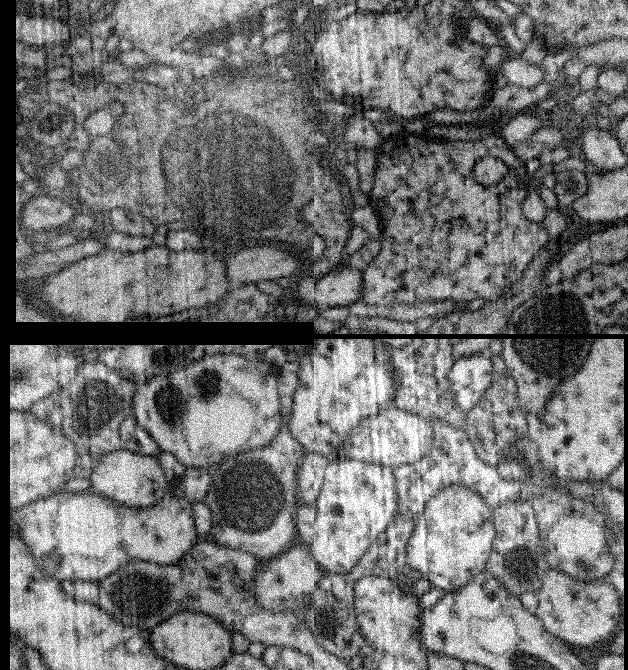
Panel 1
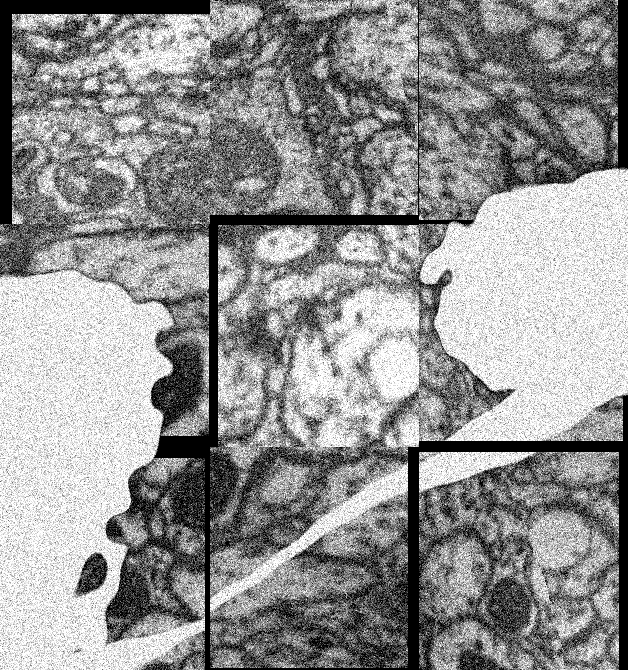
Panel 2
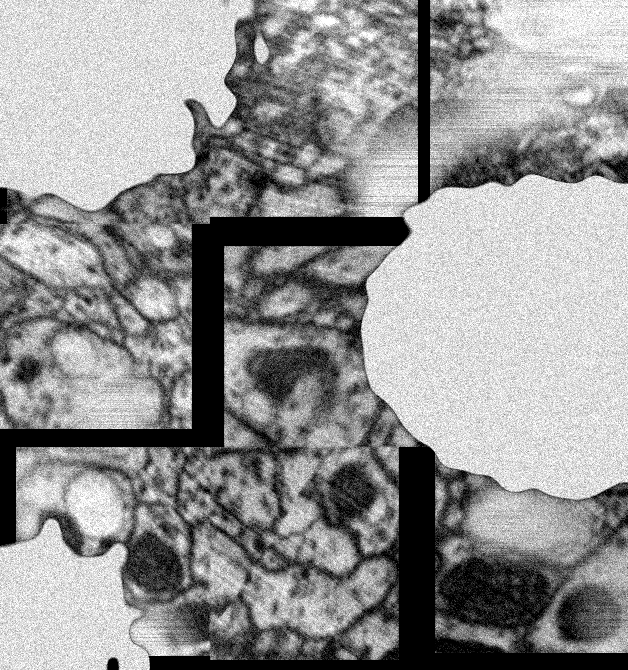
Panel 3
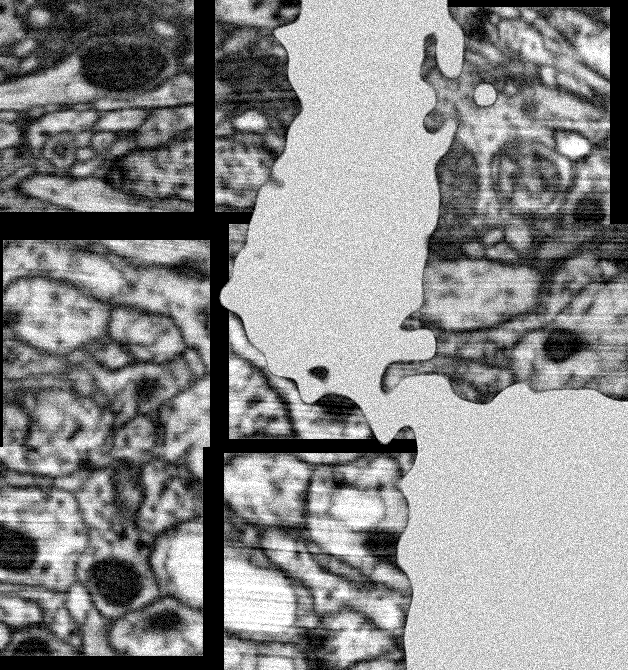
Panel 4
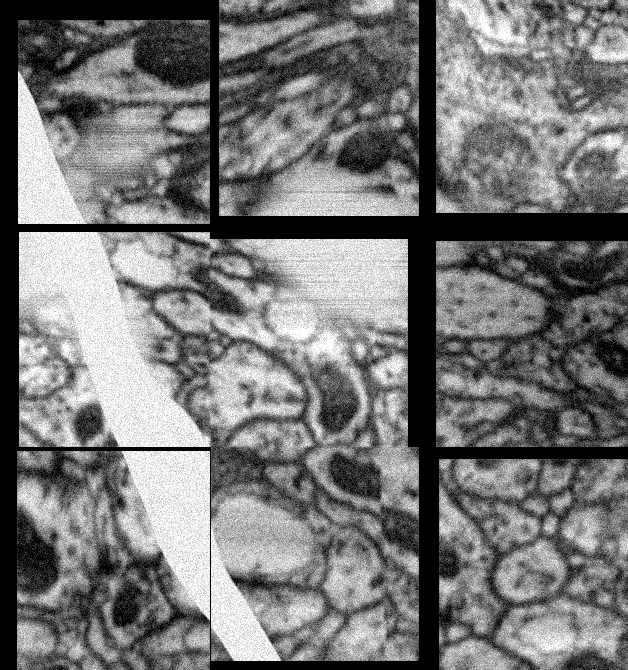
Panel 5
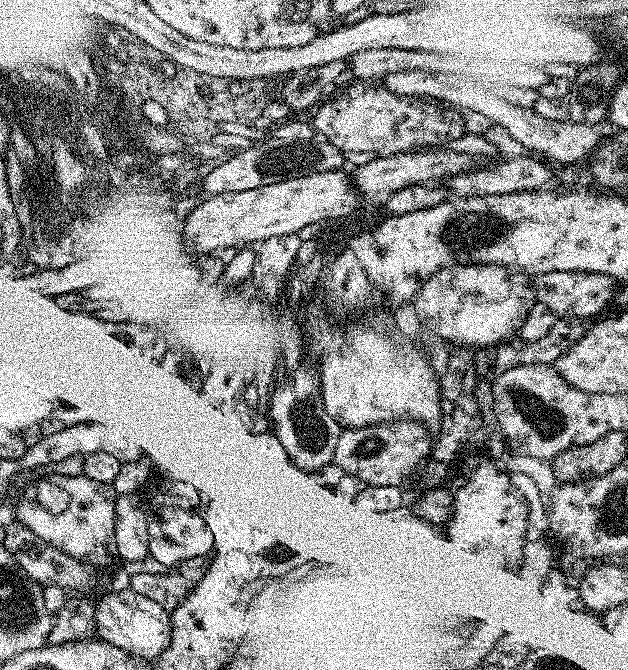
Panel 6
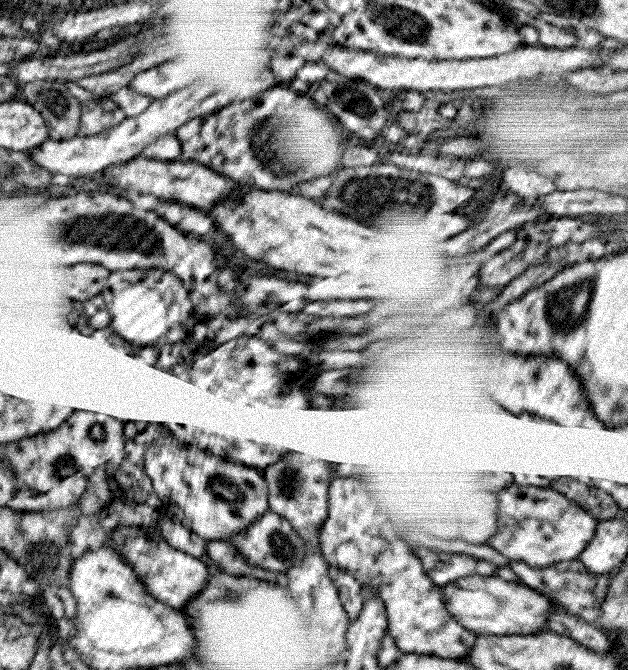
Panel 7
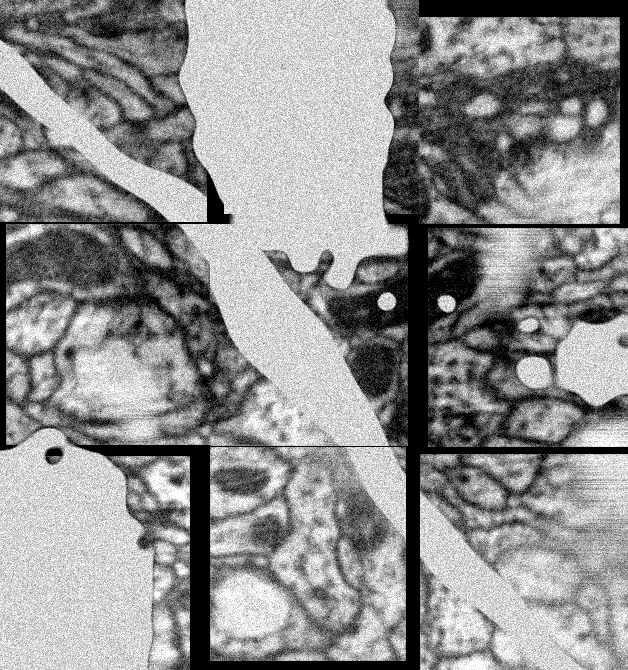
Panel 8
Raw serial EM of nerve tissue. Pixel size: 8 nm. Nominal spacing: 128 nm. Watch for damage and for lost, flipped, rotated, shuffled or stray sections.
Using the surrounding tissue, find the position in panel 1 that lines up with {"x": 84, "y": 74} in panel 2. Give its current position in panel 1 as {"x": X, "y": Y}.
{"x": 96, "y": 37}

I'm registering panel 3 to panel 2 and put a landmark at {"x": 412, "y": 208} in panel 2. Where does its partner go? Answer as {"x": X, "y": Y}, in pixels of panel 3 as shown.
{"x": 229, "y": 270}

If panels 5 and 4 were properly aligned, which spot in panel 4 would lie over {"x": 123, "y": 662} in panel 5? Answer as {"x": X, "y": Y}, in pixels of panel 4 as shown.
{"x": 119, "y": 645}

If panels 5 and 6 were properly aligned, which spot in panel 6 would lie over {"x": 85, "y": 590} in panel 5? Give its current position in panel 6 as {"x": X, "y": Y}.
{"x": 552, "y": 547}

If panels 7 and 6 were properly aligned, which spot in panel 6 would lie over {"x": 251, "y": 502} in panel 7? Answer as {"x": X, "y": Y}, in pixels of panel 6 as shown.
{"x": 347, "y": 457}

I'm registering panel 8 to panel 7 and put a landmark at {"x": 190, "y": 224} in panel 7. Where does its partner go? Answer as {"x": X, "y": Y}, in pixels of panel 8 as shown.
{"x": 174, "y": 271}

